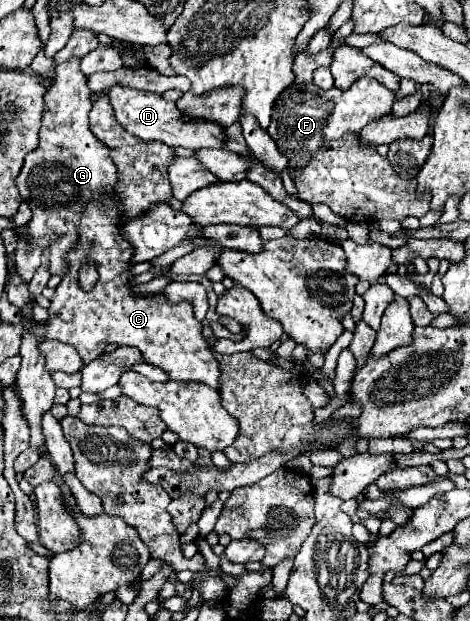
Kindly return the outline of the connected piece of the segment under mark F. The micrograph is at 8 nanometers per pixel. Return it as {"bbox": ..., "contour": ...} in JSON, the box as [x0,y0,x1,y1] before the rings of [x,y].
{"bbox":[268,77,394,163],"contour":[[[372,77],[356,79],[346,91],[340,91],[336,87],[324,91],[314,83],[294,81],[278,95],[272,109],[268,133],[276,141],[278,149],[290,159],[290,163],[306,163],[312,157],[312,151],[316,151],[322,141],[340,139],[346,131],[358,133],[370,121],[380,119],[384,113],[392,111],[394,97],[394,91],[388,91]]]}

